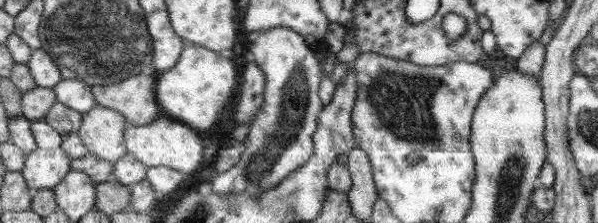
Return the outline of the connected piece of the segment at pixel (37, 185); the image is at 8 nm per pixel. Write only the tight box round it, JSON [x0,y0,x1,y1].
[20,148,71,189]

